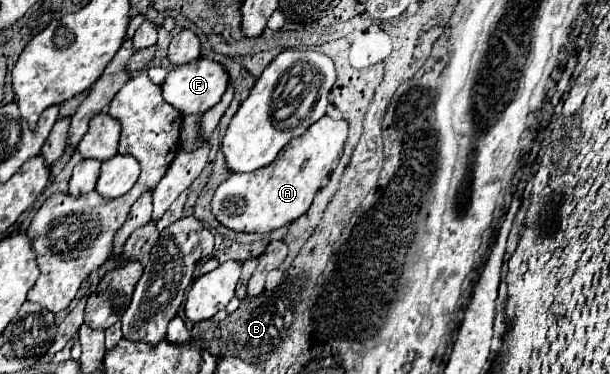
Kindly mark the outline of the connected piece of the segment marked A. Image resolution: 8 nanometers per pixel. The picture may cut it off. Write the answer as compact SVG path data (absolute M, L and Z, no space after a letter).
M330 116L320 118L304 136L292 140L292 144L288 144L288 148L284 148L284 152L280 152L272 164L268 164L268 168L250 174L232 172L230 178L214 192L212 214L222 226L234 232L262 234L294 222L308 212L314 194L322 188L322 180L332 174L344 150L346 138L348 124L344 120L332 120Z

